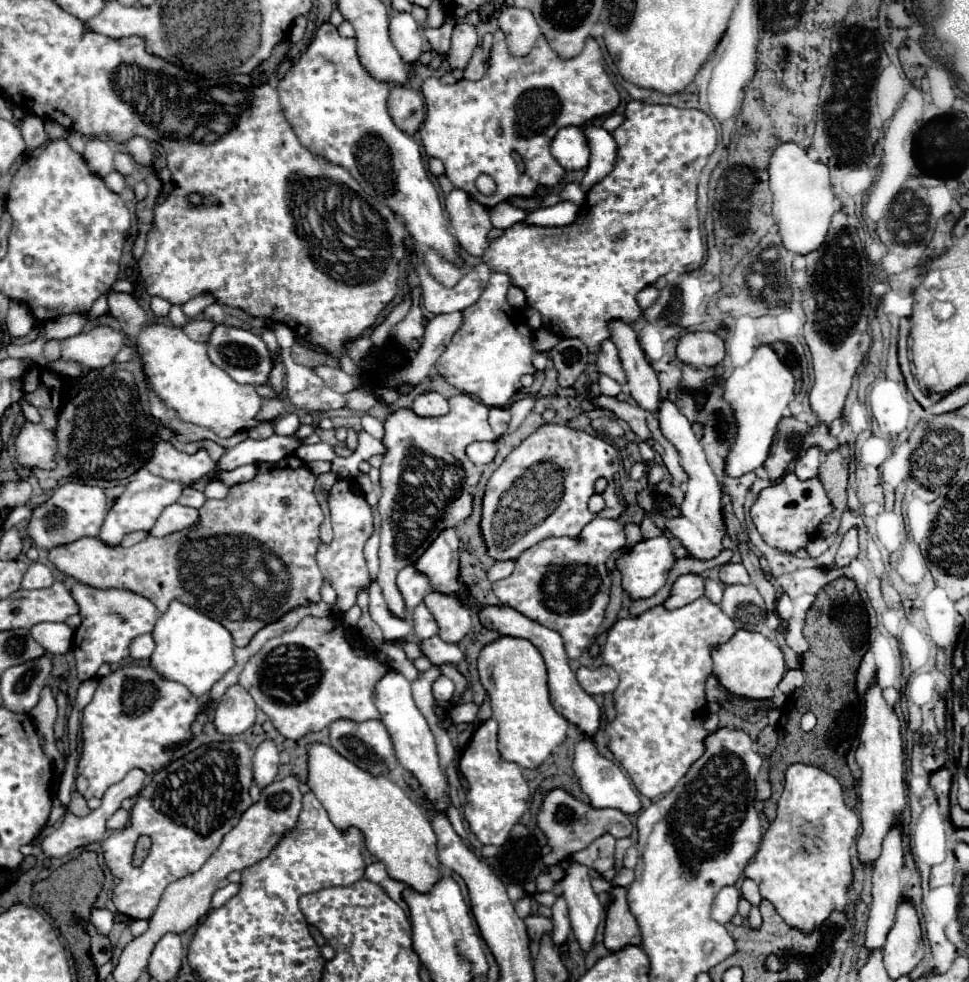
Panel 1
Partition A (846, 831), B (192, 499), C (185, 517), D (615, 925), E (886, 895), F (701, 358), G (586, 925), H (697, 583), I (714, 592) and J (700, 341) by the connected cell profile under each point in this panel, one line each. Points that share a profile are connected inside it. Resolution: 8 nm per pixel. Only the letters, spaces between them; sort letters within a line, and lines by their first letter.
A
B
C
D
E
F J
G
H
I

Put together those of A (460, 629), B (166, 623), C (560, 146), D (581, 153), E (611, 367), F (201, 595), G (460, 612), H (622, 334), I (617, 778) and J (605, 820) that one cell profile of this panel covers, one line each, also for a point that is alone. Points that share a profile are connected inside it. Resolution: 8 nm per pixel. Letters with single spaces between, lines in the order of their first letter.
A G
B
C D
E
F
H
I
J

